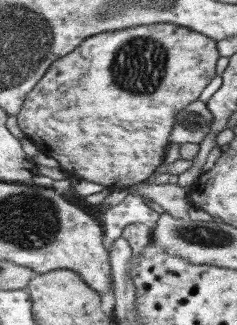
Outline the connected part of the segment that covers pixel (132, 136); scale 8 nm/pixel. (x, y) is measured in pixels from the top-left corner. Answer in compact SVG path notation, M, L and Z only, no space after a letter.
M151 23L118 31L100 32L87 37L69 54L60 56L48 65L48 69L36 82L36 86L25 95L19 112L16 114L17 126L27 136L27 139L35 145L39 153L51 155L58 162L58 166L67 172L69 176L110 189L136 185L138 182L145 181L150 174L154 174L156 166L162 164L165 147L169 144L169 135L176 115L184 106L197 99L197 96L201 94L201 90L209 84L209 80L215 75L214 70L218 58L216 41L192 31L190 28L177 27L176 24Z

